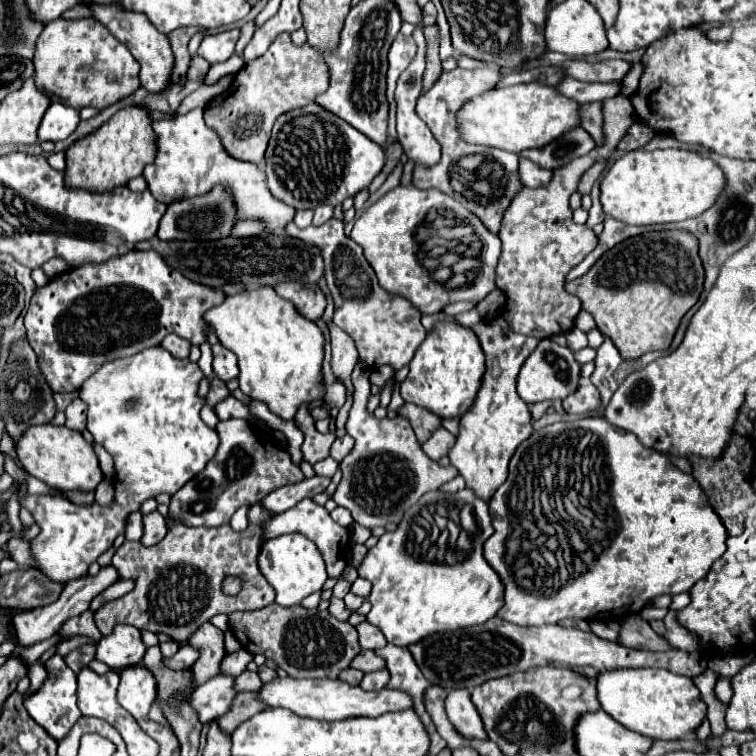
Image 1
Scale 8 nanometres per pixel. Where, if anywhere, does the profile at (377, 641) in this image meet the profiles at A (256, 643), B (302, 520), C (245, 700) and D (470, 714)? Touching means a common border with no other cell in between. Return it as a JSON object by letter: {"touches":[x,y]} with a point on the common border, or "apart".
{"A":{"touches":[358,638]},"B":"apart","C":"apart","D":"apart"}

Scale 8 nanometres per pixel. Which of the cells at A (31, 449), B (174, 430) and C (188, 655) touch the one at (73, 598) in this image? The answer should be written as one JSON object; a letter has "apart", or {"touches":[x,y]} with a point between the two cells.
{"A":"apart","B":{"touches":[76,578]},"C":"apart"}

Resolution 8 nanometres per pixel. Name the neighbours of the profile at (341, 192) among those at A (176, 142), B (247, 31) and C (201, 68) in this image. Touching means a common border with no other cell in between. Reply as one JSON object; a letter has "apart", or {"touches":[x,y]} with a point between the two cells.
{"A":{"touches":[271,193]},"B":"apart","C":"apart"}

